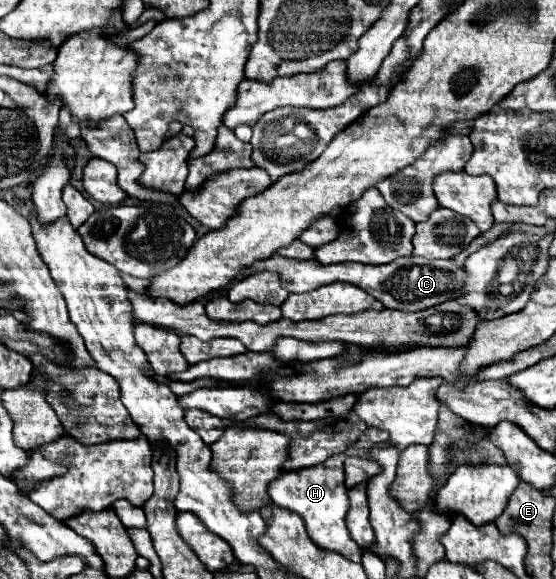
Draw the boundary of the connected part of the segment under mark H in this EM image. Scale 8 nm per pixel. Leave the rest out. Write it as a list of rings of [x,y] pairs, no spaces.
[[[368,427],[360,439],[356,443],[352,443],[346,451],[326,459],[320,465],[312,465],[312,467],[304,467],[298,471],[286,471],[280,473],[278,479],[274,479],[268,487],[268,495],[270,499],[284,507],[290,509],[294,513],[298,513],[308,529],[310,539],[328,551],[336,551],[340,555],[344,555],[350,561],[360,561],[360,547],[354,543],[354,539],[350,537],[348,529],[346,529],[346,513],[350,507],[350,499],[346,495],[346,485],[344,485],[344,459],[346,457],[362,457],[362,459],[370,459],[370,449],[376,443],[382,443],[388,439],[388,431],[376,429],[376,427]]]

